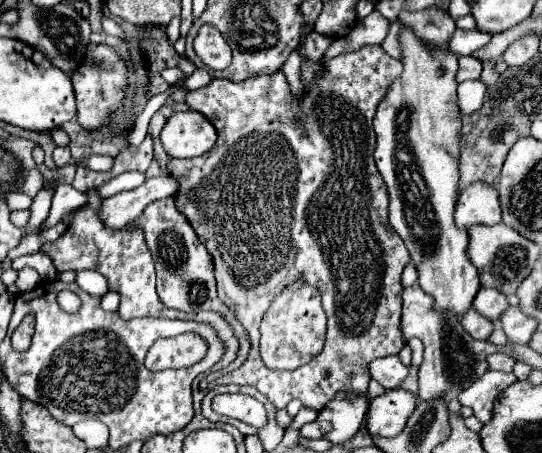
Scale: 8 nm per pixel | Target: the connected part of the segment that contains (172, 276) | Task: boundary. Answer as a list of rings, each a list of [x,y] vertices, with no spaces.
[[[174,197],[154,201],[152,205],[148,205],[144,209],[144,213],[134,223],[144,229],[146,243],[148,243],[148,247],[152,251],[154,261],[156,261],[156,277],[158,277],[156,291],[158,291],[160,301],[166,307],[178,309],[178,311],[184,311],[184,313],[198,313],[202,309],[214,309],[214,311],[222,313],[228,319],[228,323],[232,325],[234,333],[240,337],[240,353],[238,353],[236,359],[227,368],[219,371],[219,373],[212,373],[212,375],[208,375],[206,379],[200,381],[200,389],[204,391],[208,383],[212,383],[214,379],[226,375],[224,372],[228,374],[238,369],[246,361],[248,351],[250,351],[250,337],[244,335],[244,327],[238,323],[238,317],[236,317],[234,309],[228,307],[226,303],[222,303],[218,299],[212,257],[210,257],[206,245],[198,239],[196,231],[188,223],[188,219],[176,209],[176,199]]]

